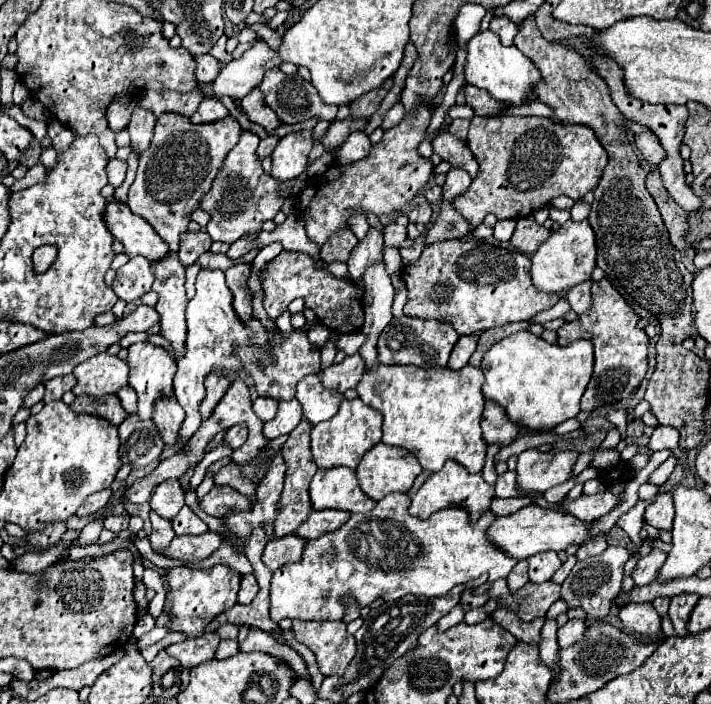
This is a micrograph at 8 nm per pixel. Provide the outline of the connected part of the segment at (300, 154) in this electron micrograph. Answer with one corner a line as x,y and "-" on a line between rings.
301,130
301,132
283,136
271,154
271,158
273,158
271,176
275,176
277,180
283,180
283,182
297,178
307,166
307,156
311,152
311,144
313,142
311,142
309,130

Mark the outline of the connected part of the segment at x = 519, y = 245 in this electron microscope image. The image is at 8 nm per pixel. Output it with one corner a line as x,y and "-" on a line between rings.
525,216
525,218
517,220
517,228
511,236
511,244
521,254
529,256
529,252
533,254
539,248
539,244
543,244
543,240
547,240
547,236
551,236
551,230
547,230
545,226
539,226
531,216

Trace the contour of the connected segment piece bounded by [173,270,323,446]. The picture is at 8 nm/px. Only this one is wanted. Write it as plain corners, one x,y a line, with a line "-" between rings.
201,270
197,276
197,294
187,306
187,340
185,354
177,362
177,374
173,380
175,398
183,406
187,418
181,426
181,446
197,432
201,426
199,402
205,396
203,380
213,370
233,370
247,372
255,380
259,396
273,400
293,400
297,382
303,376
315,374
321,376
321,352
307,340
307,330
295,328
291,334
275,330
273,342
269,342
269,330
261,324
259,318
251,318
247,324
237,320
231,312
231,290
223,280
221,270

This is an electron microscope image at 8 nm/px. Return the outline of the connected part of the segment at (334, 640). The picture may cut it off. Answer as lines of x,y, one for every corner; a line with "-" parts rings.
295,620
293,634
297,642
311,648
323,676
341,676
355,656
355,638
347,634
343,620

